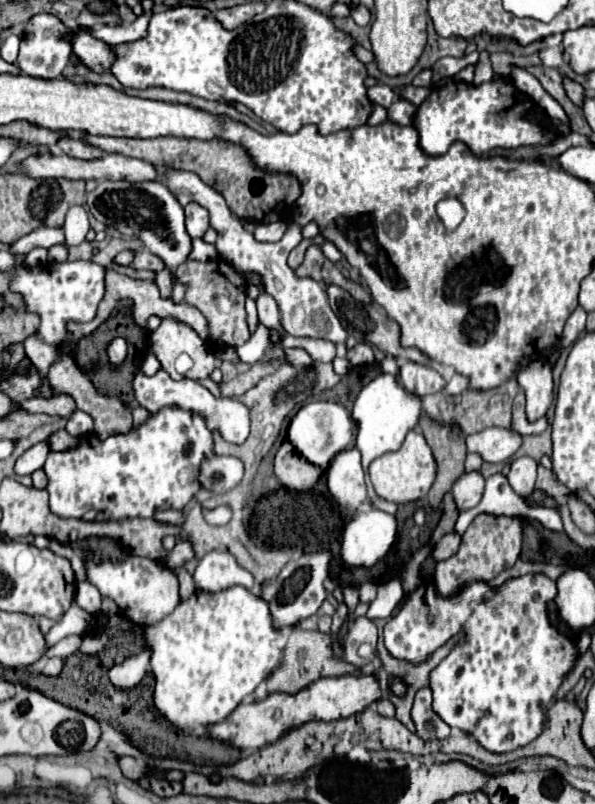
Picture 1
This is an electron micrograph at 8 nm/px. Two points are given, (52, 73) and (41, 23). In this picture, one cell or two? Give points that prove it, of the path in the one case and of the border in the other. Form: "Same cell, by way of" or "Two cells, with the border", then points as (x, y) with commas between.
Same cell, by way of (61, 54), (45, 45)

